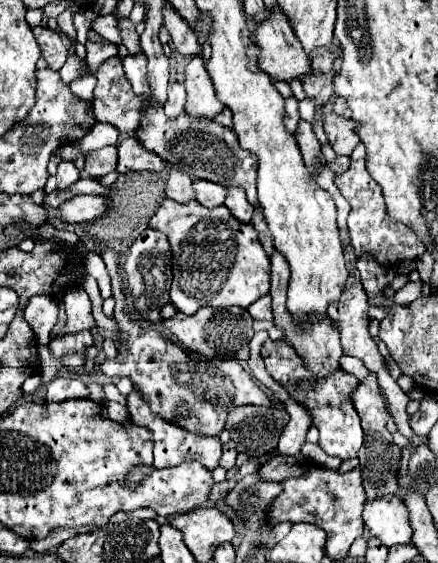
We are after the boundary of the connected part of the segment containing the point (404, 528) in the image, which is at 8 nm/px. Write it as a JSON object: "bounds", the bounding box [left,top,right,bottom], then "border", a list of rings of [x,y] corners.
{"bounds":[363,495,413,547],"border":[[[397,495],[367,501],[363,521],[385,547],[411,543],[413,529],[409,525],[409,511]]]}

